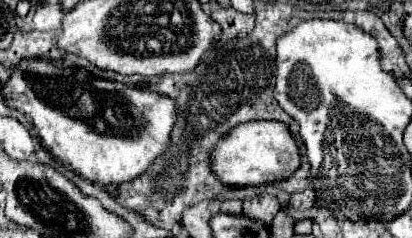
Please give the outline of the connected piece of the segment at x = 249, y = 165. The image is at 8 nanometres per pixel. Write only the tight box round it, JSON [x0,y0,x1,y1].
[212,121,300,187]

